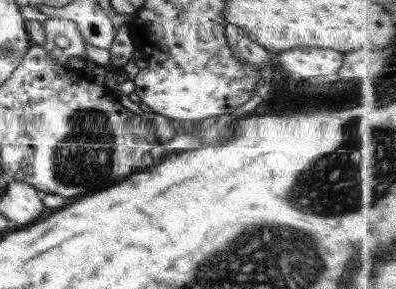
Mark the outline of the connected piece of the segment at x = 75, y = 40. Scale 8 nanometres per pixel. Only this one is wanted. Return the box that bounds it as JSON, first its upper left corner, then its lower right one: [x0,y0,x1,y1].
[42,17,86,67]

